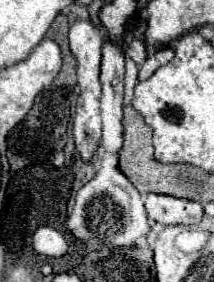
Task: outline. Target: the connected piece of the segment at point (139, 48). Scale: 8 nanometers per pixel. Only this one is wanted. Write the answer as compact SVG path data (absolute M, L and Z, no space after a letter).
M134 39L128 47L126 47L126 55L136 63L136 65L142 65L146 59L148 59L148 51L146 51L146 45L138 39Z

